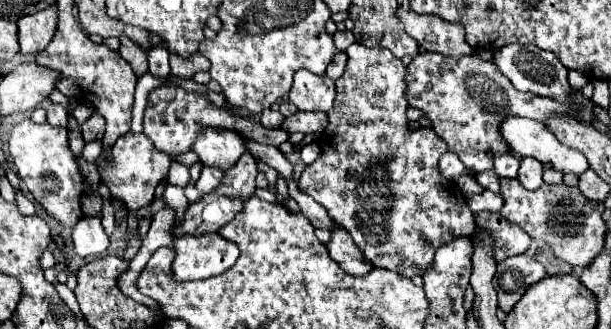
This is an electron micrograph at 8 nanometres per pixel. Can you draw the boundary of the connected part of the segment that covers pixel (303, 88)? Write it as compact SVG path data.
M301 69L295 73L289 99L299 111L329 111L335 101L335 81L327 75L315 75Z

